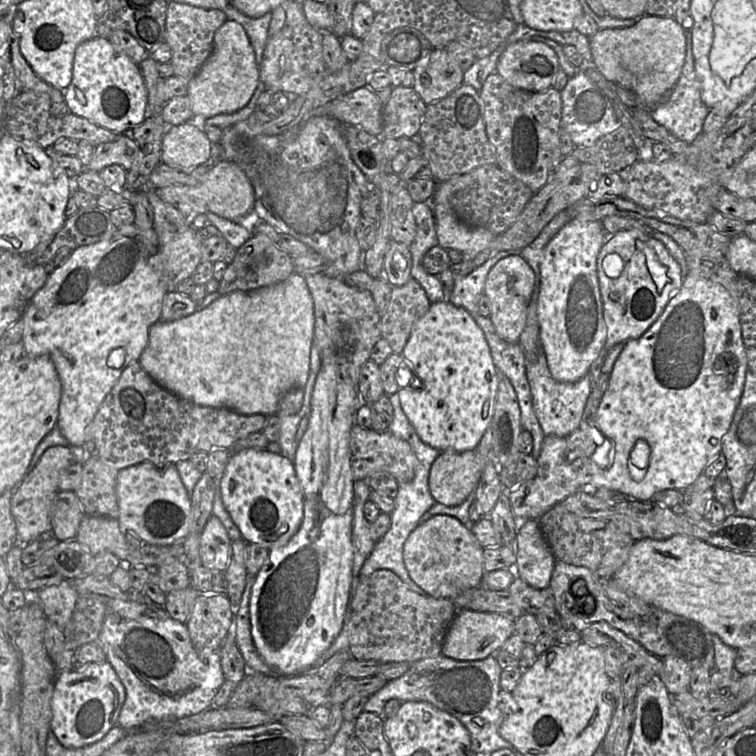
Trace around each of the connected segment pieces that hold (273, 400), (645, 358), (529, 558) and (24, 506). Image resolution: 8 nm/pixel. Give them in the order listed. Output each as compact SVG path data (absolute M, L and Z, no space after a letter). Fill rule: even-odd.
M292 273L286 280L251 291L235 291L223 295L208 307L172 322L158 321L149 329L148 343L141 353L138 363L163 389L175 396L202 407L229 409L241 415L274 415L283 395L296 388L304 388L310 371L310 353L314 340L314 303L303 275Z
M688 271L688 274L683 279L679 292L669 300L659 318L640 338L625 343L623 351L614 364L614 368L610 374L608 388L597 412L597 425L599 430L615 447L614 461L609 467L601 467L595 463L592 456L587 458L577 475L579 490L585 485L591 485L597 489L607 488L619 491L634 500L648 502L658 492L668 489L683 491L688 488L703 473L707 465L713 461L714 457L721 452L722 438L728 431L739 404L747 370L748 363L742 339L739 321L739 306L736 298L722 285L708 280L699 274L692 274ZM640 439L645 440L651 449L647 469L637 468L630 461L630 453L635 443Z
M539 521L520 522L516 535L516 575L535 589L545 589L550 585L555 563Z
M53 446L48 448L33 470L25 476L14 489L11 498L11 513L16 523L19 541L27 544L39 538L44 532L52 530L50 508L58 493L59 477L64 469L74 463L70 446Z

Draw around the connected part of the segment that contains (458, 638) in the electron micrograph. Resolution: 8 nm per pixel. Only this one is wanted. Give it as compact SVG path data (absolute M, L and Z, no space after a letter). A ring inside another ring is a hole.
M460 609L450 624L441 653L460 661L481 660L500 650L514 633L515 620L502 614Z

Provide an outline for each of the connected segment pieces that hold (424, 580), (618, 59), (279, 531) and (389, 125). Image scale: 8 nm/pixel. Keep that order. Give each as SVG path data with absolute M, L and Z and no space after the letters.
M438 514L420 523L408 536L403 546L403 561L411 579L428 595L453 600L461 593L478 587L485 573L483 547L457 518Z
M645 14L638 22L627 28L599 29L589 37L593 66L610 82L632 91L639 106L653 109L678 81L686 54L686 38L683 28L674 17L660 17Z
M254 448L231 453L219 486L223 504L247 543L256 543L270 550L286 545L298 531L303 520L303 491L294 464L287 457Z
M393 87L383 108L382 138L409 138L419 134L427 105L410 87Z

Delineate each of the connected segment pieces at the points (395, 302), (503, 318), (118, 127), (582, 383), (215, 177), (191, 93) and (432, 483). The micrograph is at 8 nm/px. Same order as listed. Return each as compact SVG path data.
M413 278L403 286L393 286L389 305L381 316L380 332L394 354L402 355L414 325L431 304L425 290Z
M509 256L500 260L489 272L484 294L491 303L490 319L496 333L509 343L519 343L526 327L528 306L535 286L535 273L522 256Z
M99 36L77 46L73 61L72 80L66 88L64 96L65 102L73 114L86 118L117 135L130 135L131 130L146 118L147 91L138 65L125 53L118 51L108 39Z
M540 340L539 355L535 361L527 362L526 375L530 384L533 408L545 436L566 438L578 429L587 399L596 386L596 381L590 378L589 373L577 382L556 381L549 370Z
M219 160L214 166L211 166L208 172L204 175L204 180L195 186L166 186L154 188L156 194L163 200L164 202L168 202L173 204L176 207L176 204L180 202L181 197L196 197L203 200L207 205L207 211L214 213L222 218L228 219L230 221L236 222L239 225L239 219L243 218L251 211L253 211L255 204L255 194L253 186L244 173L244 171L234 162L227 160Z
M226 20L216 31L214 35L214 42L213 42L213 50L207 59L207 61L203 64L203 66L200 68L200 70L197 72L197 74L191 78L191 80L188 83L188 92L187 95L189 96L191 100L191 109L193 112L193 118L190 119L188 122L185 123L191 123L192 125L195 125L198 127L201 131L204 132L204 125L205 125L205 120L207 118L210 118L212 116L218 115L218 114L231 114L234 113L241 108L243 108L252 98L258 84L260 82L260 76L259 76L259 66L255 63L255 53L253 50L253 47L250 43L250 40L246 34L245 29L237 22L233 20Z
M477 450L441 452L429 474L429 490L434 500L446 506L461 504L477 488L488 462Z

